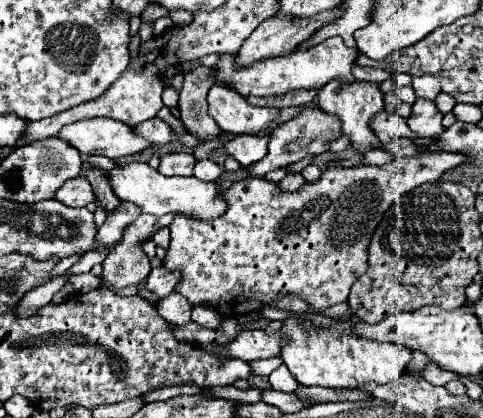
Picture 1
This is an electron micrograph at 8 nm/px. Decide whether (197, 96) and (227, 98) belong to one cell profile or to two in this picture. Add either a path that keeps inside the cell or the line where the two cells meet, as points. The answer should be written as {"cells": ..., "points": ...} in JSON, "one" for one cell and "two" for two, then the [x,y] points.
{"cells":"two","points":[[216,82],[213,85],[213,87],[209,89],[207,101],[209,115],[212,117],[212,120],[215,120],[215,123],[219,126],[219,131]]}

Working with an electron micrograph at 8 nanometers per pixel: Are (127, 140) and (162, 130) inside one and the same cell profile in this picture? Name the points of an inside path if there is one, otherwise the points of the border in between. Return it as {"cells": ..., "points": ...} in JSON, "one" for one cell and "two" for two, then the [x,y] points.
{"cells":"two","points":[[130,126],[130,128],[139,137],[142,137],[144,140],[147,140],[150,146]]}

